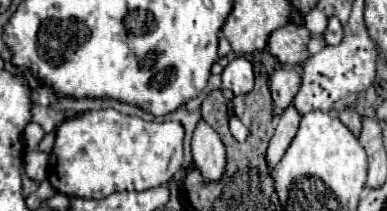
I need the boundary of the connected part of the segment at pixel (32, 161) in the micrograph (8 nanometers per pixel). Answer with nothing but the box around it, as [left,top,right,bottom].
[25,151,47,183]

